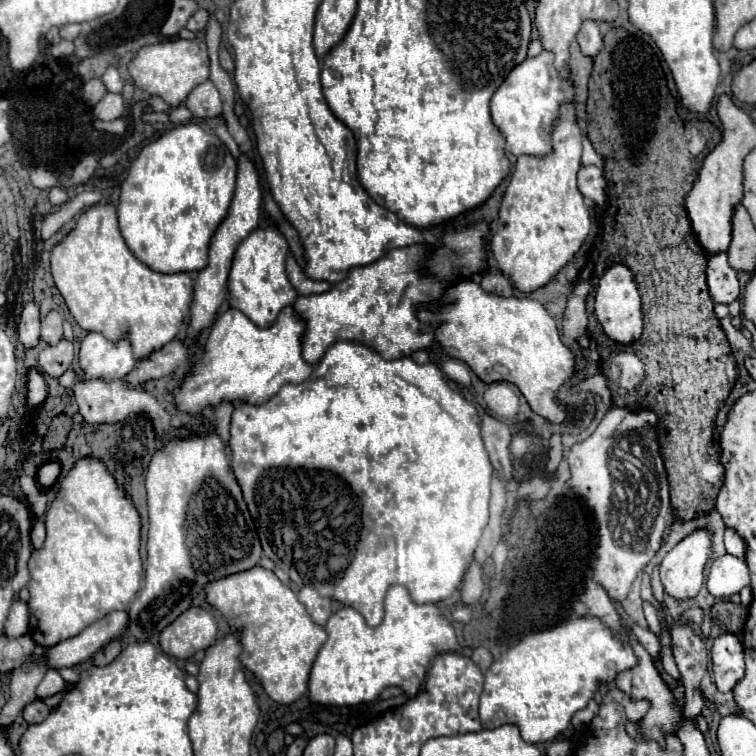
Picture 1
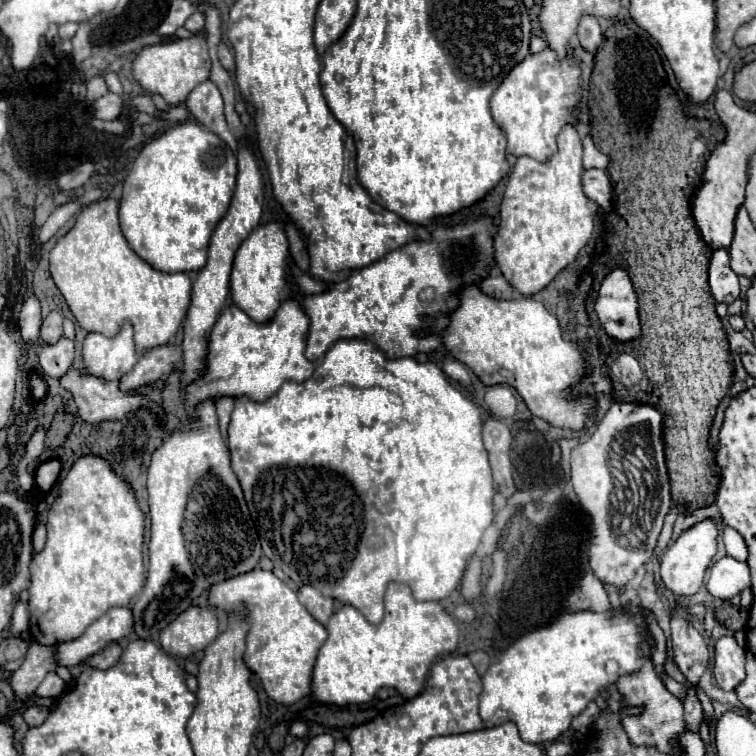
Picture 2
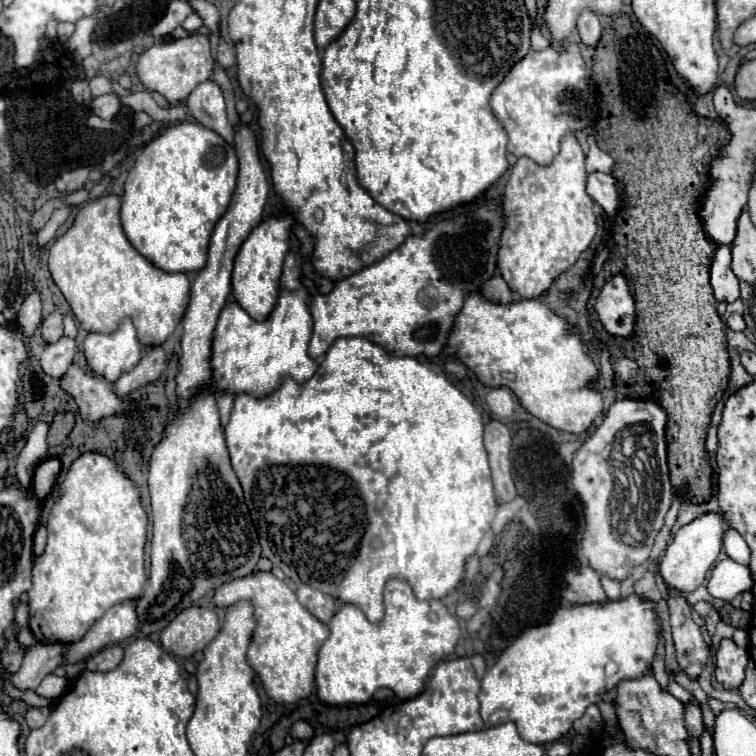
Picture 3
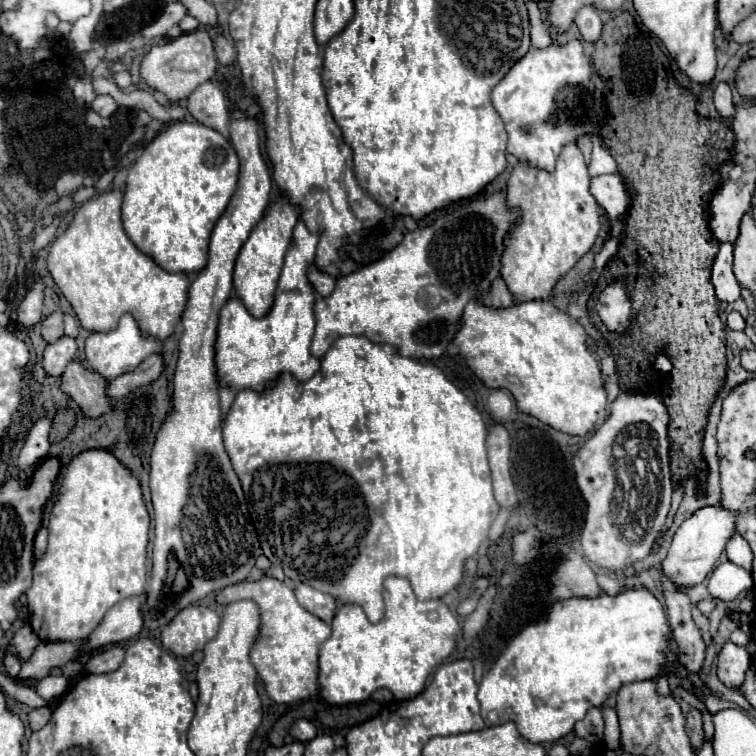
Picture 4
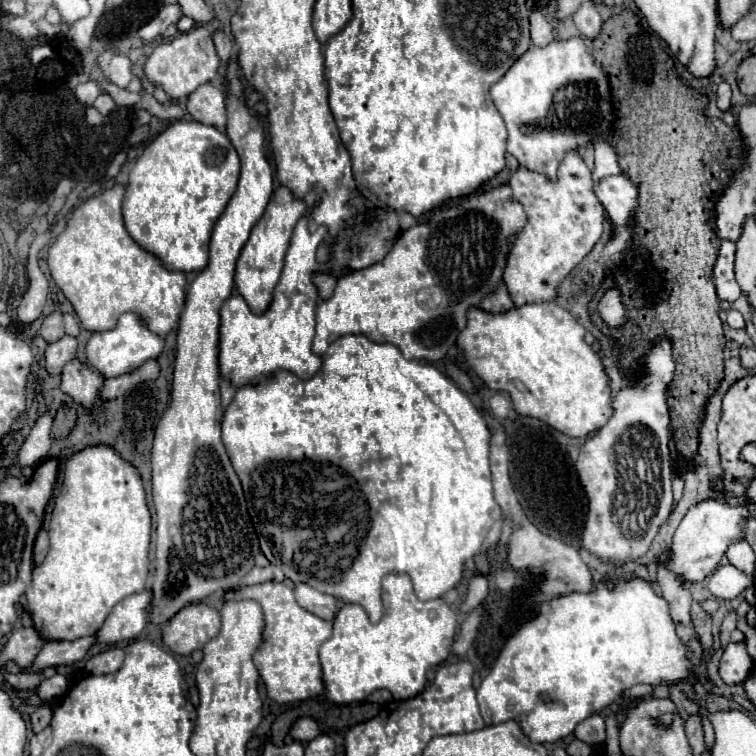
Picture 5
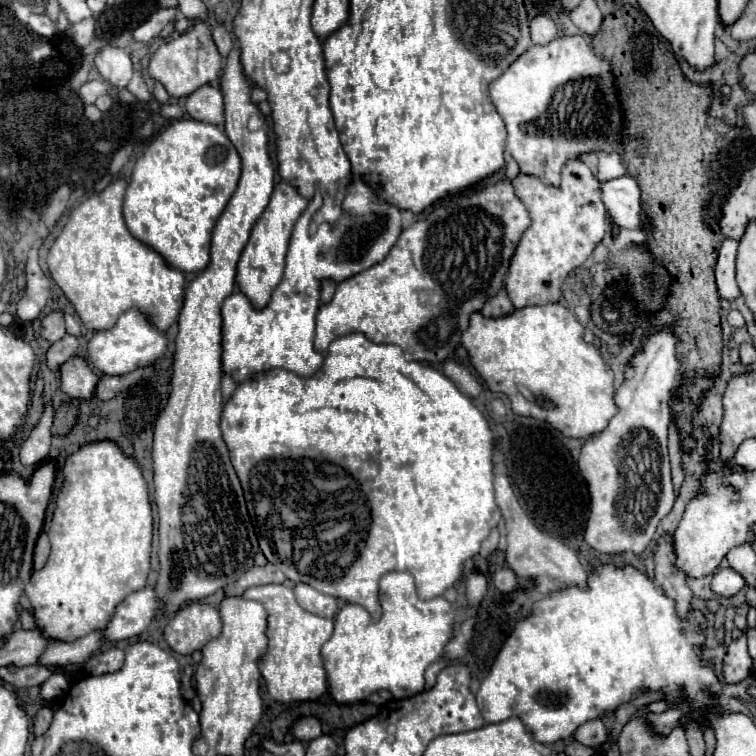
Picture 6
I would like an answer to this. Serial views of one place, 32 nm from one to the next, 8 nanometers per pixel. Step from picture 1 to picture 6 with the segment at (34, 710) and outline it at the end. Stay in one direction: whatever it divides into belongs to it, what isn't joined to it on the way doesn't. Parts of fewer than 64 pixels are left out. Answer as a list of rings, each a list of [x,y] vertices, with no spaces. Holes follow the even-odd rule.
[[[44,706],[44,708],[40,708],[40,710],[34,714],[34,718],[32,718],[34,734],[36,734],[36,736],[44,734],[44,732],[48,730],[50,722],[52,722],[52,710],[50,710],[50,708],[46,708],[46,706]]]

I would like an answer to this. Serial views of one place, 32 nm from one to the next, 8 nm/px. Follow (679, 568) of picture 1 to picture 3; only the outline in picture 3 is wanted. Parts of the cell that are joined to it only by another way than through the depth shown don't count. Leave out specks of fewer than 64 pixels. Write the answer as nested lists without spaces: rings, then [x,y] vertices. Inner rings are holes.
[[[720,512],[704,514],[698,520],[692,520],[688,526],[680,528],[672,544],[666,548],[666,556],[660,562],[660,576],[664,578],[666,586],[680,594],[694,592],[704,582],[706,572],[714,566],[716,556],[722,548],[722,538],[726,530],[728,530],[728,522],[724,520],[724,516],[720,516]]]

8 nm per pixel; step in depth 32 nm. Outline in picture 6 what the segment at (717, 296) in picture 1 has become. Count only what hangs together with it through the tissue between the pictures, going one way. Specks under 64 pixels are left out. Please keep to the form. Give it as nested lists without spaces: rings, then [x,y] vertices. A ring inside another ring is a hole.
[[[726,238],[722,242],[720,256],[718,256],[718,262],[716,262],[716,286],[718,286],[718,294],[720,294],[720,298],[726,298],[730,302],[740,296],[740,288],[738,288],[736,278],[734,278],[734,272],[736,272],[734,270],[736,250],[738,250],[738,240]]]

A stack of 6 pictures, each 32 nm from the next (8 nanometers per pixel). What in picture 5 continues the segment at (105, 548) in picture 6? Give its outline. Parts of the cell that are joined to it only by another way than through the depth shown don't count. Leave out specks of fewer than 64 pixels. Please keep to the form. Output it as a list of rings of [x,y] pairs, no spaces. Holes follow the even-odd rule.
[[[90,446],[66,462],[64,482],[56,496],[48,528],[50,548],[44,562],[34,566],[32,584],[26,590],[28,612],[42,640],[78,640],[92,636],[120,600],[146,588],[150,526],[152,518],[142,480],[136,468],[122,460],[114,448]]]

